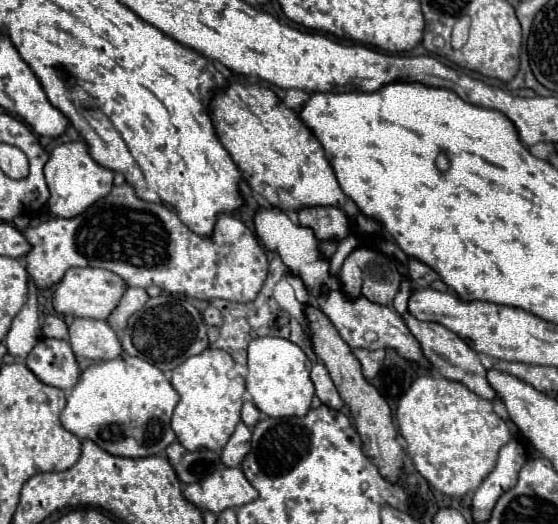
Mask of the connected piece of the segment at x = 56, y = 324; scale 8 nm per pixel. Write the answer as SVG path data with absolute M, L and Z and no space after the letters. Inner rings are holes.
M50 315L44 319L44 337L54 337L54 339L68 339L68 327L62 317Z

